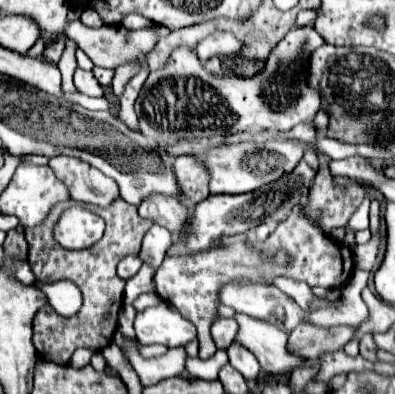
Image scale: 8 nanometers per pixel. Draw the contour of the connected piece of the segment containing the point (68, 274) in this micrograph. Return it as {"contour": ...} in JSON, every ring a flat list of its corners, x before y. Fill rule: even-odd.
{"contour":[[117,198,109,208,87,206,91,212,99,214,105,220,107,224,105,236,85,250,65,252,65,248,53,238,53,224,57,224,57,216,61,216,65,208,69,208,69,204,71,200,67,204,57,204,61,206,61,210,53,208,51,216,47,218,47,224,25,230,25,238,29,242,29,266,37,276,37,280,43,284,57,282,57,280,71,280,83,292,83,308,71,318,61,318,49,306,35,314,33,344,41,358,53,360,55,364,69,364,69,358,77,348,87,346,87,348,101,350,107,344,111,344,113,334,117,330,117,310,121,308,123,288,125,288,125,280,117,276,115,266,123,256,139,254,141,240,145,232,151,228,151,222,139,218,133,206,121,198]]}

